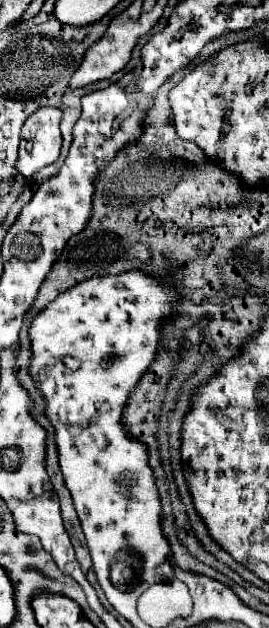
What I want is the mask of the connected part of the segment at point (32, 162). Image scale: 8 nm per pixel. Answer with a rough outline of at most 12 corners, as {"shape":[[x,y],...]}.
{"shape":[[62,110],[22,124],[16,170],[30,178],[60,156]]}

